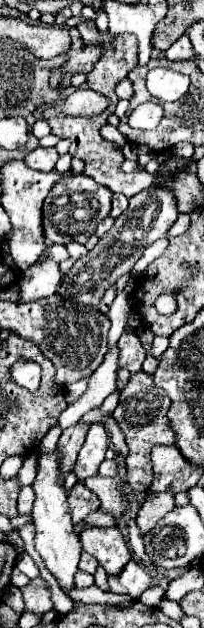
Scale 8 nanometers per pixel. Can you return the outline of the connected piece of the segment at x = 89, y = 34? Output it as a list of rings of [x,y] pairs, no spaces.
[[[92,22],[80,24],[78,30],[80,30],[80,36],[82,36],[88,44],[90,44],[90,42],[108,42],[108,38],[110,38],[110,34],[100,34]]]

